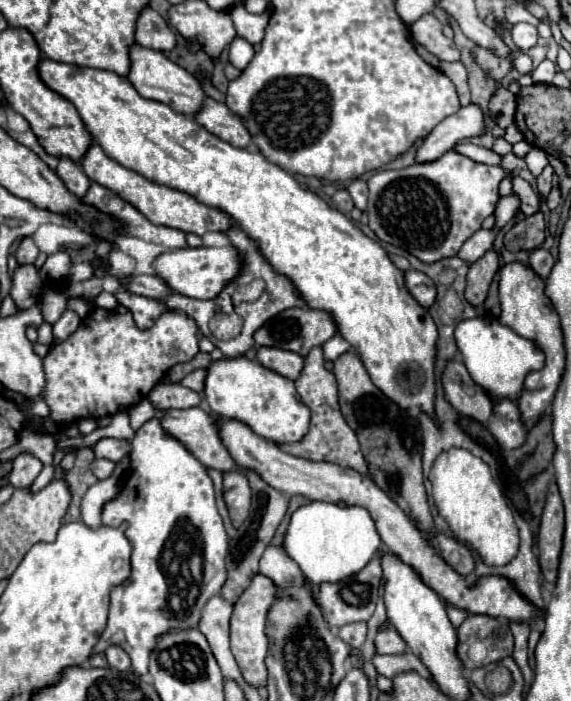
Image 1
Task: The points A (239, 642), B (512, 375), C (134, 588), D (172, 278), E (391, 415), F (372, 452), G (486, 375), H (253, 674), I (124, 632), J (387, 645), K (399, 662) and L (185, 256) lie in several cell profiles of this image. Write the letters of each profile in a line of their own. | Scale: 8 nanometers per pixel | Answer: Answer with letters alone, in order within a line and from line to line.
A H
B G
C I
D L
E F
J
K

